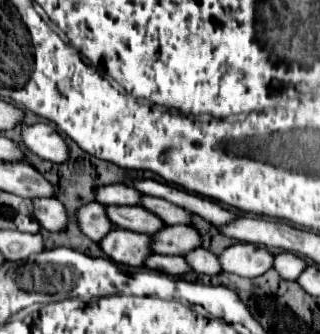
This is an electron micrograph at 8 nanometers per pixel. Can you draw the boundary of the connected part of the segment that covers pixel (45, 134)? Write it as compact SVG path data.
M33 124L21 128L23 146L27 152L49 160L49 162L63 162L67 160L67 146L61 134L51 124Z

